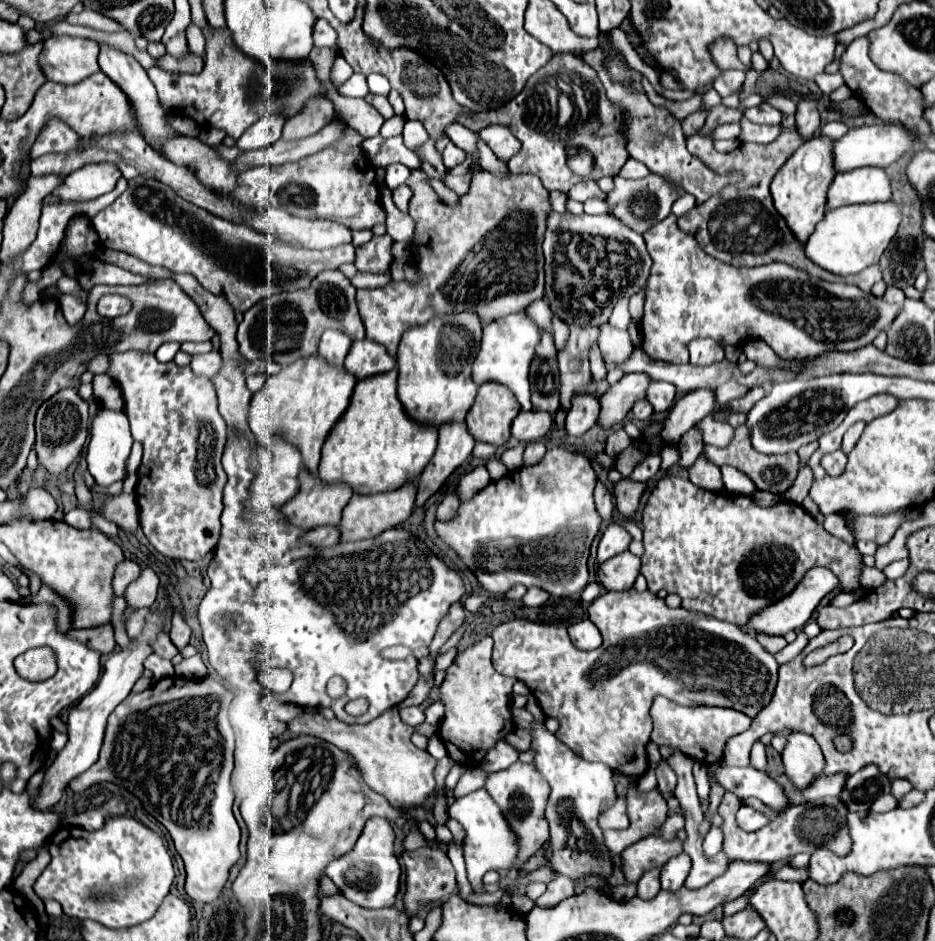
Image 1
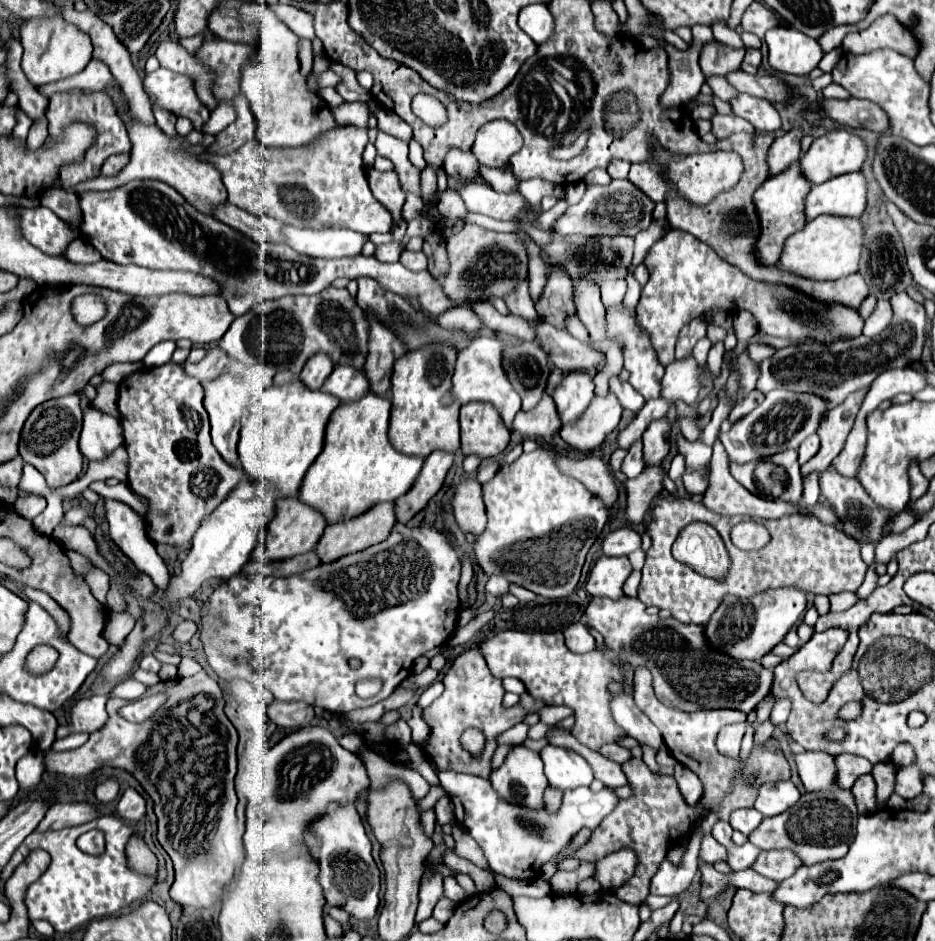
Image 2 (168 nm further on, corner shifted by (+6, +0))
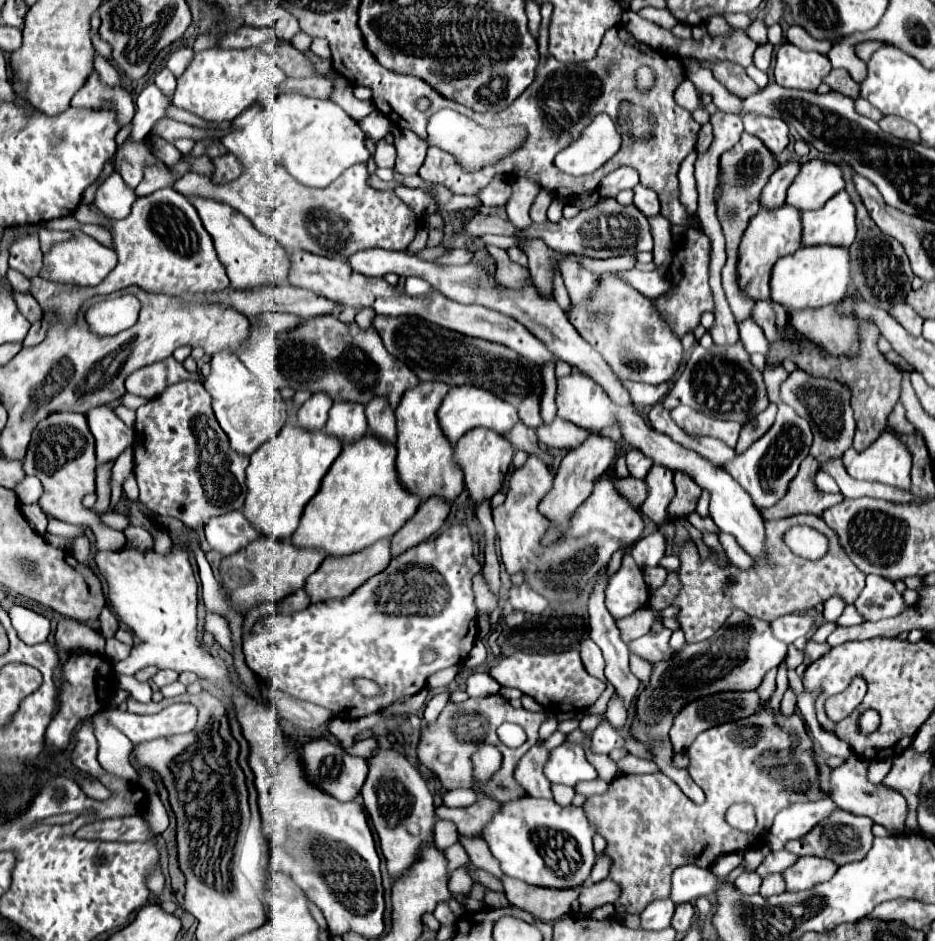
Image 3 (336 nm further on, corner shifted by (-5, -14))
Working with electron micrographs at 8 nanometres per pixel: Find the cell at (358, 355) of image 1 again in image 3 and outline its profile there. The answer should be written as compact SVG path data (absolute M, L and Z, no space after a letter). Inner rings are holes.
M336 402L330 408L330 416L324 430L326 434L334 434L336 438L340 438L340 442L344 444L360 440L368 430L364 406L352 402Z

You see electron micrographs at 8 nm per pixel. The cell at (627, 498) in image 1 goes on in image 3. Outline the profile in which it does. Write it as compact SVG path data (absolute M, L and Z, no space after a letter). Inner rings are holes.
M674 470L674 484L676 484L676 496L672 500L670 512L678 516L692 514L696 510L702 488L696 486L696 482L692 482L692 478L688 478L688 474L684 474L682 470Z

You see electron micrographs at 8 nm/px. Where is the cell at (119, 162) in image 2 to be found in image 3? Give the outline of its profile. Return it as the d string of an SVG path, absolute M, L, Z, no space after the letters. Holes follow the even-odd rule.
M126 138L126 142L117 151L114 162L124 184L130 188L136 188L144 176L144 168L160 160L146 148L144 140L132 142L132 138Z

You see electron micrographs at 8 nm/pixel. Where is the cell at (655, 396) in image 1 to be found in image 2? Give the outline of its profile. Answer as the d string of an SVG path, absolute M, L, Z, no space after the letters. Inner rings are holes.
M623 306L615 308L615 310L607 310L607 336L609 338L617 338L623 342L623 356L625 356L625 370L629 372L629 384L643 394L645 400L657 400L661 398L661 378L663 378L663 366L657 364L657 354L653 352L651 344L649 344L649 336L645 336L637 322L635 322L635 312L627 310Z

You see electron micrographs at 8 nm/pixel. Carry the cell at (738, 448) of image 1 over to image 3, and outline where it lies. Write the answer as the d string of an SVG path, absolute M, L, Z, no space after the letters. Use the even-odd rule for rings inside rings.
M808 456L804 458L804 462L800 464L800 472L798 476L792 480L788 494L772 508L762 510L764 518L786 518L786 516L794 516L794 514L822 514L826 508L834 506L836 502L842 502L844 496L842 494L828 494L828 492L820 492L814 484L814 476L818 472L820 464L816 462L816 458Z

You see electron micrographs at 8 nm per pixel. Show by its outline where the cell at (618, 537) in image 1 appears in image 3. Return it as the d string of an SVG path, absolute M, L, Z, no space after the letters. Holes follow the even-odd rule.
M652 532L630 546L630 554L634 556L640 568L658 566L664 552L666 552L666 538L662 532Z

